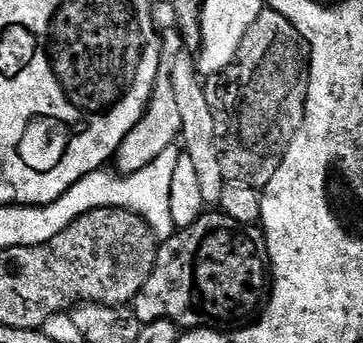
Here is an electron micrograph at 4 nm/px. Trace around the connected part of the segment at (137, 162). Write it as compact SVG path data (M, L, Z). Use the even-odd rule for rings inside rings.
M169 30L162 36L162 56L158 76L154 82L154 88L150 94L150 102L147 110L142 114L138 126L122 138L122 146L116 151L114 157L114 168L117 173L127 174L142 170L142 166L150 166L162 150L173 147L177 143L180 131L182 130L182 114L178 111L178 101L174 94L174 82L172 81L172 62L173 58L181 55L182 39L179 32Z

